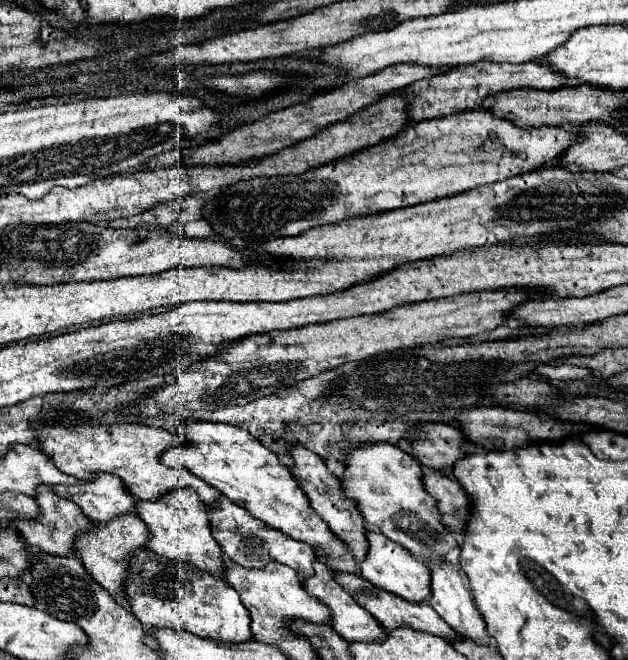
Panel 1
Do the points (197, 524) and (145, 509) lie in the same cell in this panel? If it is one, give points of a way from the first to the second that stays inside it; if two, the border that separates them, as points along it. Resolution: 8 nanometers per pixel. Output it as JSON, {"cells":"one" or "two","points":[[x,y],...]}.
{"cells":"one","points":[[196,520],[181,526]]}

